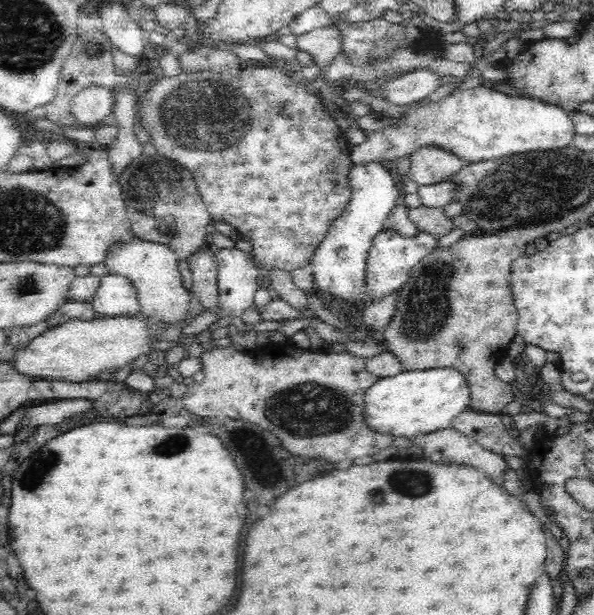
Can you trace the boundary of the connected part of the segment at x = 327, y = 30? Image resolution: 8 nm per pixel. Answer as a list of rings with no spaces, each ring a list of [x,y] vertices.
[[[332,23],[297,36],[298,49],[308,51],[317,66],[327,65],[333,57],[342,52],[344,35],[340,24]]]

